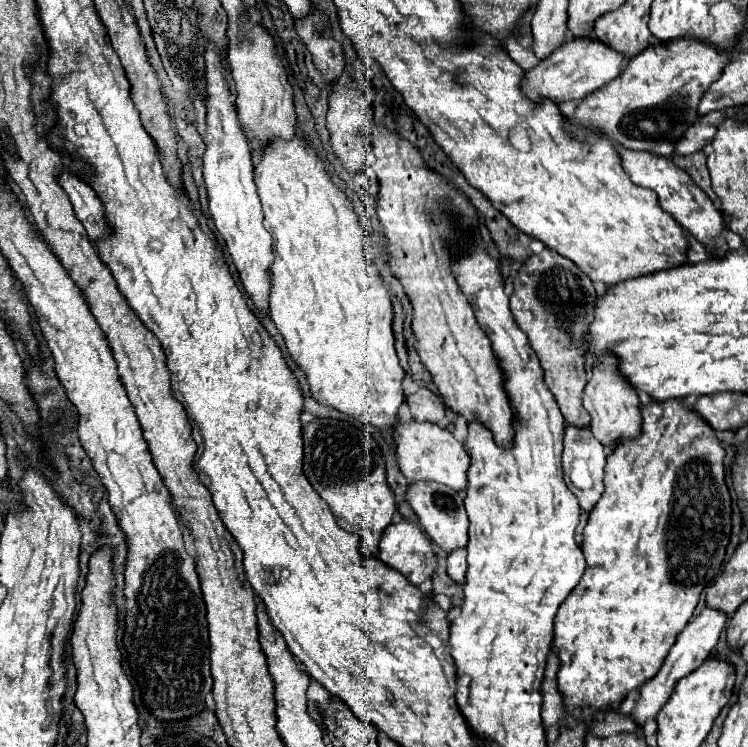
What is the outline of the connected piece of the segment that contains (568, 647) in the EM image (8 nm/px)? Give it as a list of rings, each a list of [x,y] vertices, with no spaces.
[[[667,400],[667,406],[661,406],[659,402],[651,402],[649,406],[641,408],[643,414],[643,430],[641,436],[633,440],[621,440],[617,448],[611,452],[607,458],[605,466],[605,492],[595,504],[595,508],[589,514],[589,522],[583,532],[583,544],[581,552],[585,556],[585,572],[581,582],[573,588],[573,592],[563,600],[559,606],[559,612],[553,622],[553,646],[559,656],[559,670],[557,670],[557,688],[563,692],[563,704],[567,704],[567,712],[571,712],[577,720],[585,720],[583,708],[587,706],[589,714],[605,712],[615,706],[615,702],[623,702],[629,692],[637,690],[643,682],[651,680],[655,672],[659,672],[663,660],[667,658],[671,646],[677,640],[677,634],[685,628],[689,618],[693,616],[693,610],[699,602],[701,590],[719,574],[719,568],[725,558],[725,548],[729,544],[729,534],[731,534],[731,498],[729,490],[725,486],[725,468],[723,468],[723,458],[725,450],[721,448],[721,442],[717,440],[715,432],[695,414],[691,408],[685,408],[681,400]]]

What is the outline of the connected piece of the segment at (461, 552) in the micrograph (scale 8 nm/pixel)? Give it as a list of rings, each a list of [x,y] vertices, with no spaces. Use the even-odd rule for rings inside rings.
[[[459,548],[459,550],[451,552],[449,558],[447,558],[447,574],[457,584],[463,584],[465,582],[465,572],[467,572],[465,556],[467,556],[467,550],[465,548]]]

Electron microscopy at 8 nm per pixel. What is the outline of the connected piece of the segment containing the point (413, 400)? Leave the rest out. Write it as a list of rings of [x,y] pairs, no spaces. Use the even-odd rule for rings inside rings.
[[[419,388],[415,394],[407,396],[407,404],[411,408],[413,420],[417,420],[417,422],[437,424],[445,416],[445,404],[441,402],[439,396],[435,396],[427,388]]]

